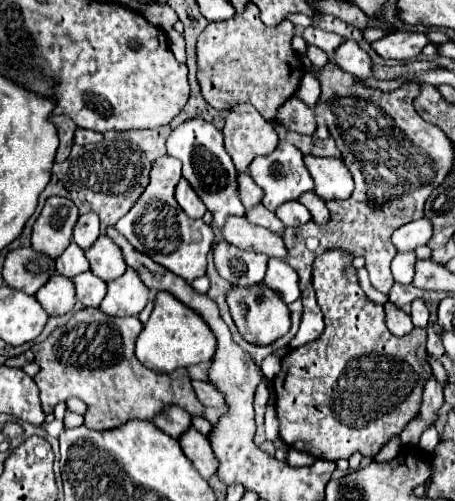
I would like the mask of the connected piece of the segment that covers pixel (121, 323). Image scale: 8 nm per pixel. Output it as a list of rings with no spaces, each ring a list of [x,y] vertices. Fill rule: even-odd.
[[[82,308],[44,342],[34,344],[34,362],[40,366],[34,382],[40,388],[44,414],[50,414],[58,402],[80,398],[88,406],[84,426],[92,430],[110,430],[132,418],[152,420],[170,404],[184,408],[190,416],[202,416],[204,406],[192,390],[186,368],[176,368],[170,374],[156,374],[138,362],[134,342],[140,330],[142,322],[134,316],[112,318],[100,308]]]

